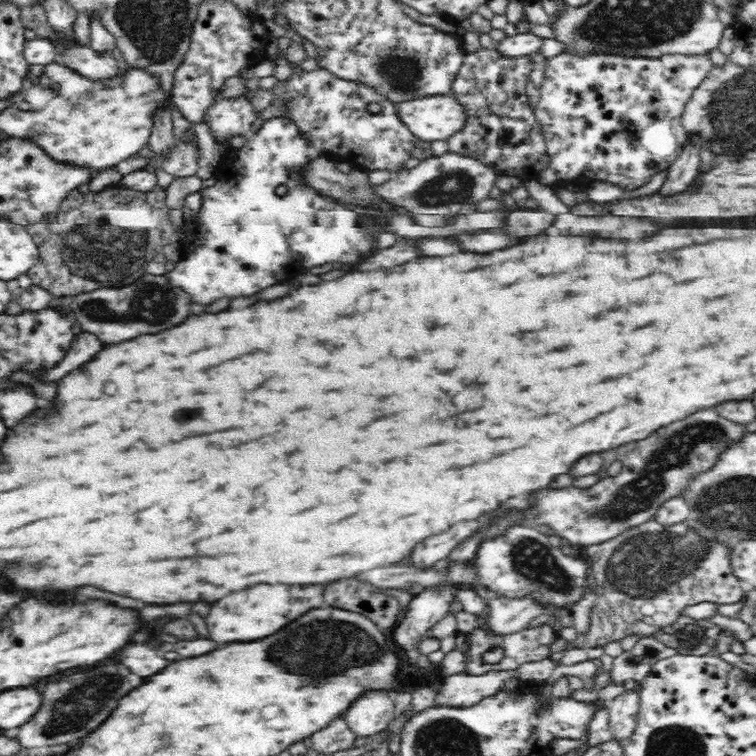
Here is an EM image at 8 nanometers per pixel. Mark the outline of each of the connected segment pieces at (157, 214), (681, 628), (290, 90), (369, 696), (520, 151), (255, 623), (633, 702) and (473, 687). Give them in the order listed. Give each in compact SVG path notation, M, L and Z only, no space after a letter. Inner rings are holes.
M156 183L150 192L142 196L142 200L148 202L148 208L156 208L144 225L146 232L114 228L108 222L100 222L99 218L98 222L79 221L81 201L74 196L67 197L55 214L26 225L39 248L39 259L27 273L32 278L32 284L44 287L55 297L61 297L89 293L98 287L126 286L144 277L148 273L148 261L162 253L162 247L172 244L177 237L176 228L168 219L169 208L165 204L164 188Z
M679 616L674 624L662 629L665 643L682 655L709 655L712 648L706 644L705 629L697 622L694 618Z
M324 68L304 72L294 69L292 78L288 82L278 81L274 86L276 97L284 97L288 101L290 114L284 117L293 118L301 127L303 135L308 135L307 142L311 147L322 151L322 155L330 160L344 161L350 163L352 168L360 168L368 171L385 170L392 175L405 170L406 162L413 158L412 152L420 142L407 130L405 124L400 122L395 113L395 104L386 98L385 94L378 92L374 87L357 83L356 81L338 78L329 70ZM378 103L381 106L379 113L370 113L368 106Z
M366 690L344 712L350 729L359 737L386 730L394 716L394 693L391 690Z
M482 48L473 53L465 52L450 87L451 97L462 105L464 118L462 130L446 140L450 152L474 158L488 169L494 169L497 175L517 176L522 182L538 179L538 173L548 166L550 157L546 153L542 130L526 96L532 64L530 55L506 58L495 49Z
M262 584L262 586L252 586L246 588L240 594L240 602L232 598L222 598L212 604L208 616L206 616L206 626L210 632L212 640L226 642L226 640L254 640L254 638L264 638L280 630L286 622L292 622L298 618L302 612L314 606L320 607L322 602L322 586L274 586L274 584Z
M624 690L620 696L607 702L610 719L610 731L619 741L628 738L636 728L640 710L639 692Z
M518 669L508 670L489 670L486 674L480 676L472 676L466 673L454 674L454 676L445 676L444 685L442 690L436 694L433 704L434 705L448 705L448 706L470 706L477 703L479 700L488 696L493 696L504 690L506 682L519 679Z

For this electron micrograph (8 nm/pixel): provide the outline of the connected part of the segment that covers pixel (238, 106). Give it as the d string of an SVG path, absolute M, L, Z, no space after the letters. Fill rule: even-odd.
M243 96L227 98L218 102L209 110L209 116L203 122L208 124L212 135L218 140L229 139L234 136L247 137L254 133L254 122L261 117L254 103Z

